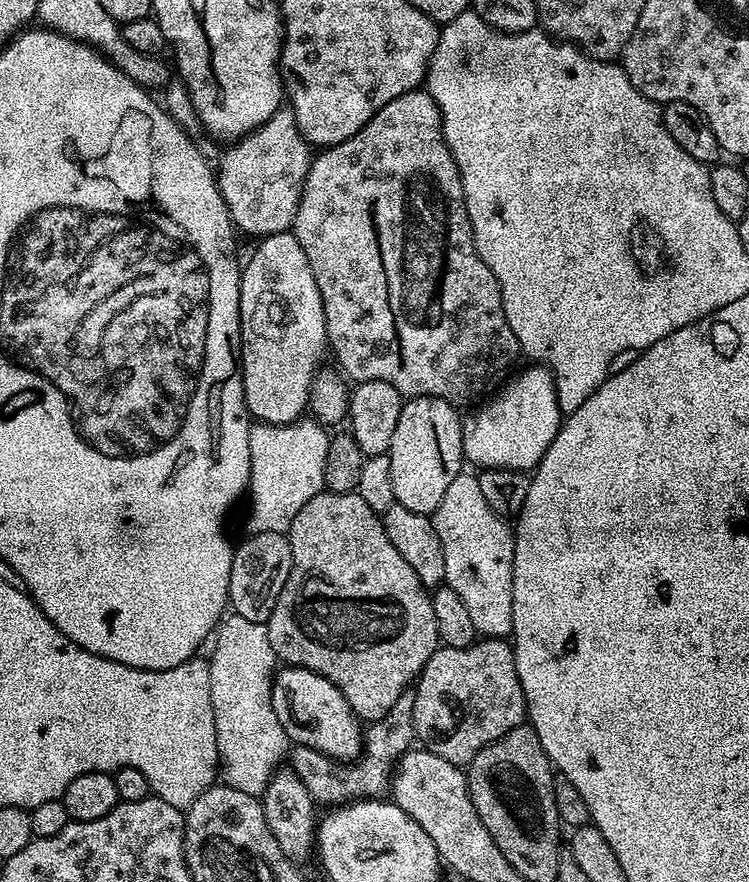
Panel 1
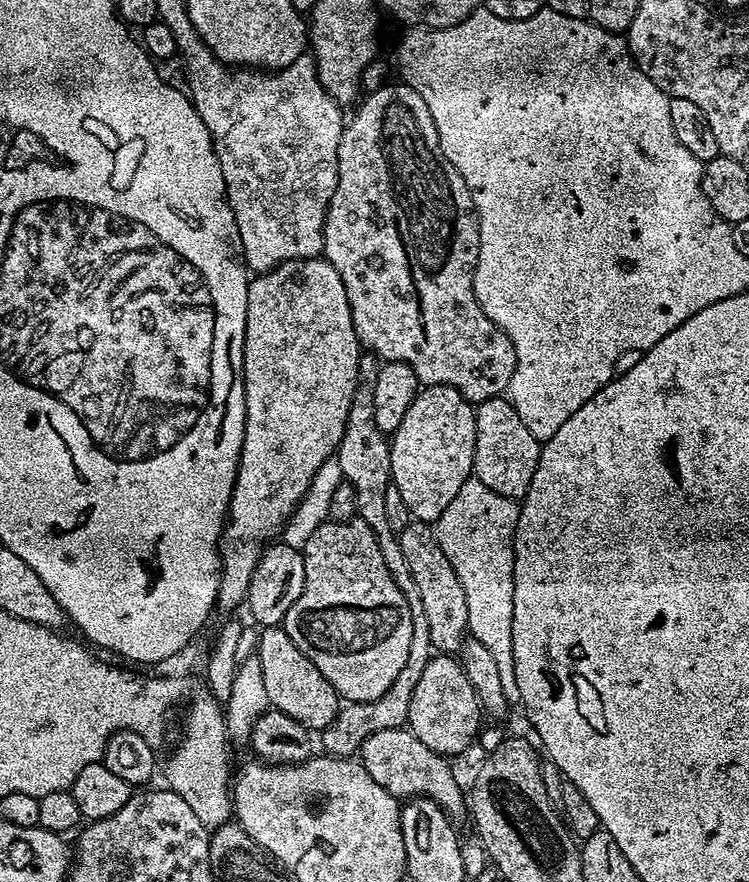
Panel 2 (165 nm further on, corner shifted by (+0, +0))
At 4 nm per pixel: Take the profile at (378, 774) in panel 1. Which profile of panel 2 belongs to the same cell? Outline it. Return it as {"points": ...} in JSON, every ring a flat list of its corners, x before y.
{"points":[[365,351,358,362,358,386,354,390,354,402,350,404,350,414,346,414,346,430,342,434,340,444,336,447,334,459,342,466,344,483,354,488,357,502,356,515,365,520,374,530,378,538,378,546,382,550,382,559,398,582,398,590,406,598,412,615,412,637,410,638,410,658,406,658,406,666,402,666,398,678,394,678,394,686,382,694,382,698,374,698,374,702,348,702,340,709,340,713,320,733,320,744,329,756,352,758,360,751,360,747,378,730,387,728,403,728,408,723,410,710,410,694,414,694,414,686,418,686,418,678,422,670,426,670,426,662,432,659,434,649,430,642,430,625,426,622,426,614,422,611,422,597,418,595,418,586,414,586,414,578,410,574,410,566,406,566,406,557,402,554,397,533,393,532,390,522,386,520,386,490,392,487,392,471,390,470,389,437,378,430,378,422,374,422,374,386,378,383,378,370,382,361,375,352]]}

